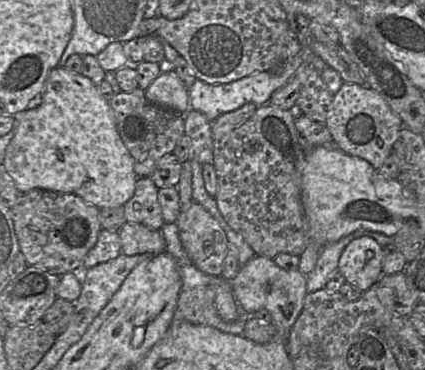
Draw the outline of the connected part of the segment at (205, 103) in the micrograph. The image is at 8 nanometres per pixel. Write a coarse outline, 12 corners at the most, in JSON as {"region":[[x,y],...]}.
{"region":[[302,63],[211,85],[196,78],[190,109],[210,122],[246,103],[269,103]]}

